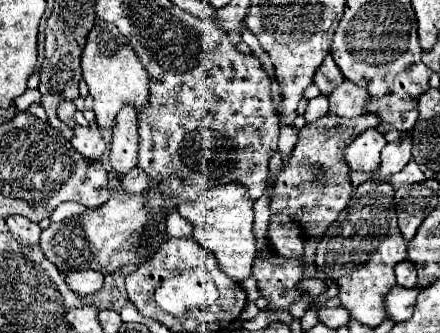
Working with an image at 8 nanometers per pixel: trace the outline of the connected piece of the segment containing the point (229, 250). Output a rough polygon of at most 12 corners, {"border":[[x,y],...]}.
{"border":[[214,186],[178,212],[234,282],[252,276],[254,202]]}

